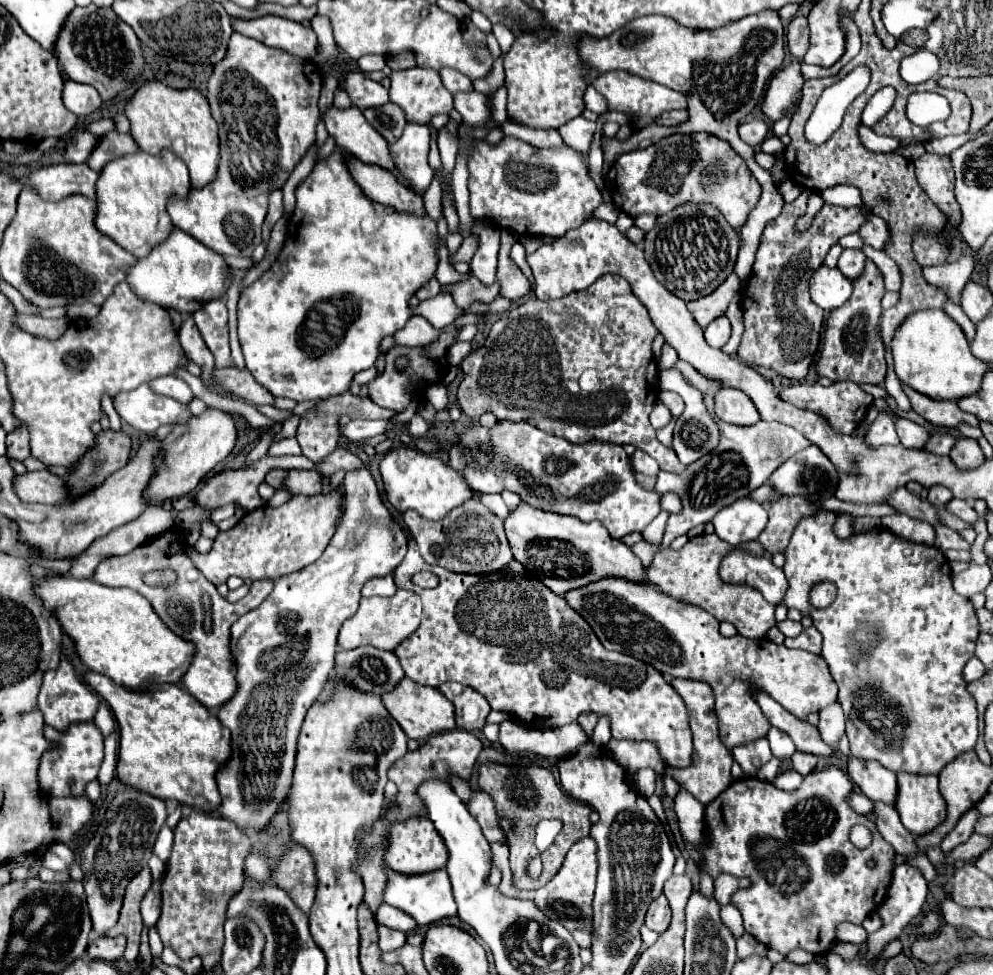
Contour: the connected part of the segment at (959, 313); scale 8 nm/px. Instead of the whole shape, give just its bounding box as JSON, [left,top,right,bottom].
[943,301,975,342]

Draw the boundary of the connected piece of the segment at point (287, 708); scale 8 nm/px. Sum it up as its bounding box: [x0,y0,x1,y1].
[216,467,408,831]

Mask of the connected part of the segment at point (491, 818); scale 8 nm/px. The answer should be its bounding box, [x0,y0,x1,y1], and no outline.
[468,789,504,843]

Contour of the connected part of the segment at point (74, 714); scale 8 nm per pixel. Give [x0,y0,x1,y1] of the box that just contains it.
[38,657,100,733]

